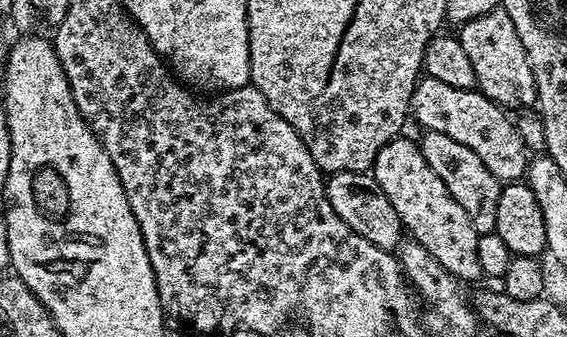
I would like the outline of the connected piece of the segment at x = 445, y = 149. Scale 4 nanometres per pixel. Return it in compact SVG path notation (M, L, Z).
M426 131L418 139L419 150L425 156L425 164L441 176L445 188L449 188L449 196L465 208L473 228L479 234L493 234L497 224L497 200L501 183L485 164L481 164L481 159L477 152L472 152L470 148L465 148L465 144L460 144L458 140L452 140L450 136L445 136L445 132Z

